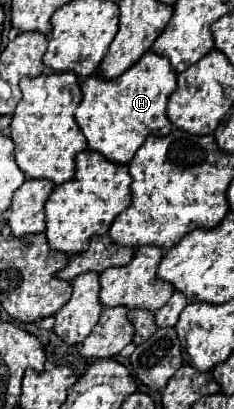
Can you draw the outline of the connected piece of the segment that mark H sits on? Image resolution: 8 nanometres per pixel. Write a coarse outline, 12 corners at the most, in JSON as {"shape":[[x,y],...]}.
{"shape":[[148,50],[108,80],[82,78],[88,148],[128,164],[168,136],[176,72]]}

